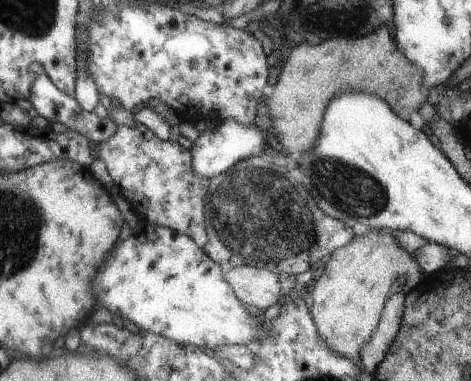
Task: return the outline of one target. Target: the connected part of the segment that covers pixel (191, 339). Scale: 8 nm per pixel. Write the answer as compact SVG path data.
M139 219L138 230L131 233L113 252L108 255L107 262L103 262L103 266L97 270L95 278L93 278L93 294L97 296L99 300L99 308L105 307L111 315L120 316L133 323L133 325L138 329L143 329L144 332L150 332L155 335L161 335L166 339L183 343L190 344L199 347L206 351L212 351L217 347L222 347L225 345L246 345L251 341L257 341L258 339L264 338L264 330L262 329L262 322L265 322L261 317L256 315L250 315L245 312L245 308L239 304L240 300L237 300L237 296L233 296L233 289L230 287L230 283L223 280L223 274L221 274L221 267L212 260L209 256L205 256L205 252L194 240L189 238L189 236L175 232L167 227L158 227L151 223L147 223L143 219Z

